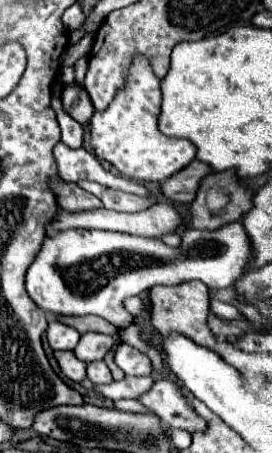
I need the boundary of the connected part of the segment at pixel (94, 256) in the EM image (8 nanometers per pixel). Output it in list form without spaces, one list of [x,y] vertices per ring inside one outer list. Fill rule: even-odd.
[[[239,222],[225,224],[213,232],[209,230],[187,230],[183,234],[183,244],[179,248],[165,246],[159,238],[141,238],[123,232],[107,232],[107,230],[63,230],[55,236],[45,238],[41,252],[33,260],[27,270],[25,286],[31,300],[43,308],[45,312],[61,314],[61,316],[101,316],[113,326],[127,328],[133,324],[133,316],[125,310],[123,300],[129,296],[137,296],[143,290],[153,288],[155,284],[181,284],[187,280],[201,280],[209,288],[227,288],[233,284],[245,270],[251,260],[249,238]]]

